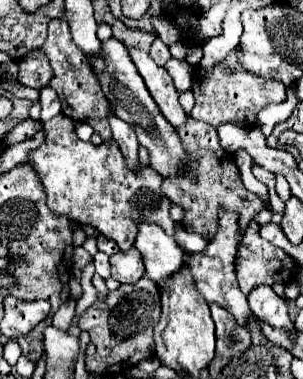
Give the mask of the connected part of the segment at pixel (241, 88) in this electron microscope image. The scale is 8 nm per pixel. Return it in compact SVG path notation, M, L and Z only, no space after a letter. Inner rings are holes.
M230 59L230 67L234 67L230 71L230 75L226 73L224 65L216 65L210 71L202 71L206 81L196 81L194 83L194 97L196 97L196 105L190 113L190 117L206 121L214 127L220 127L224 123L232 123L232 125L242 125L242 127L256 127L258 123L258 113L270 105L270 103L282 103L286 101L286 87L278 81L268 81L262 77L254 77L250 73L246 73L236 59Z

